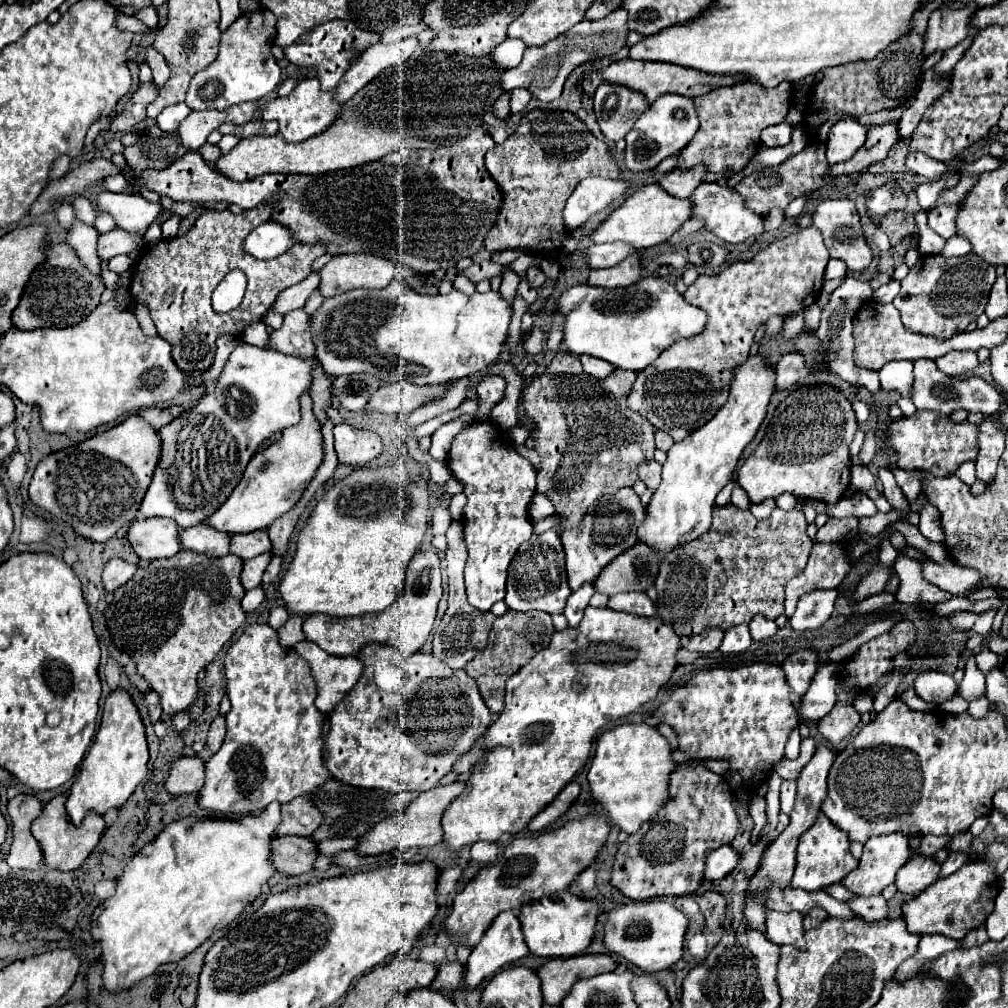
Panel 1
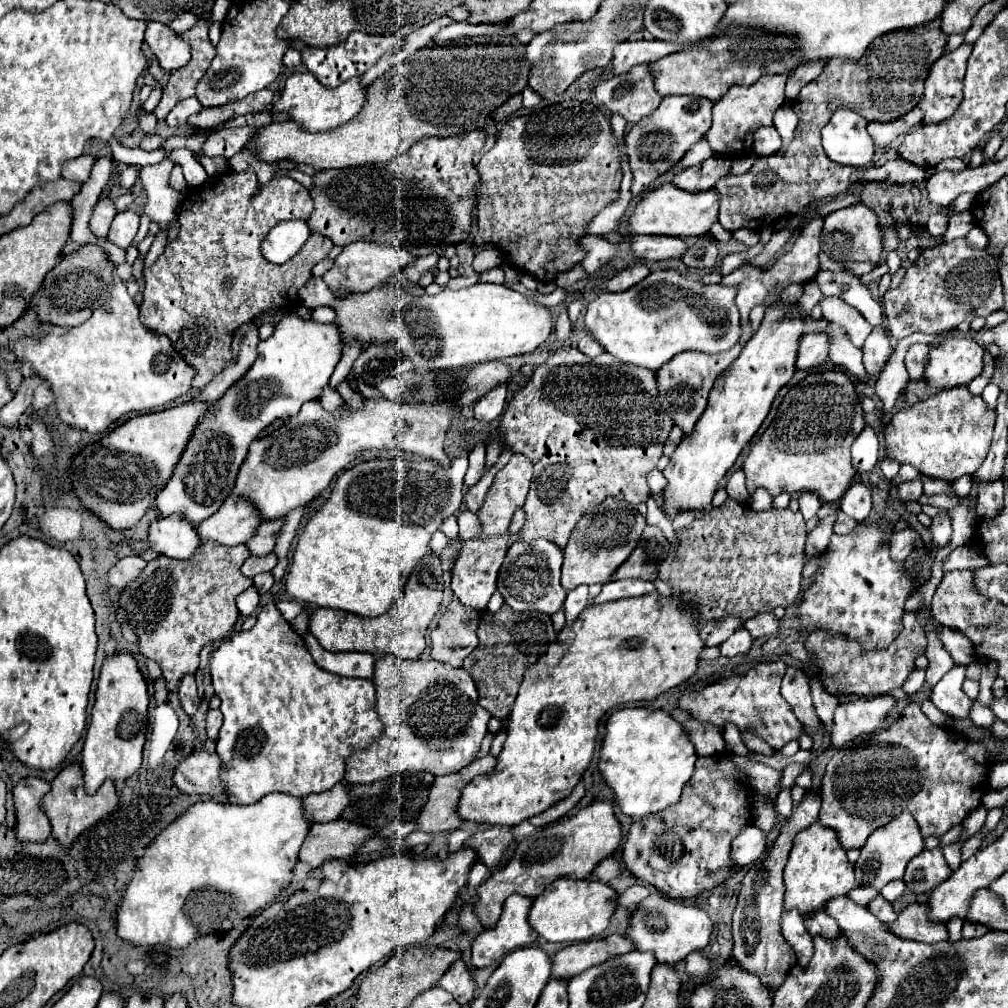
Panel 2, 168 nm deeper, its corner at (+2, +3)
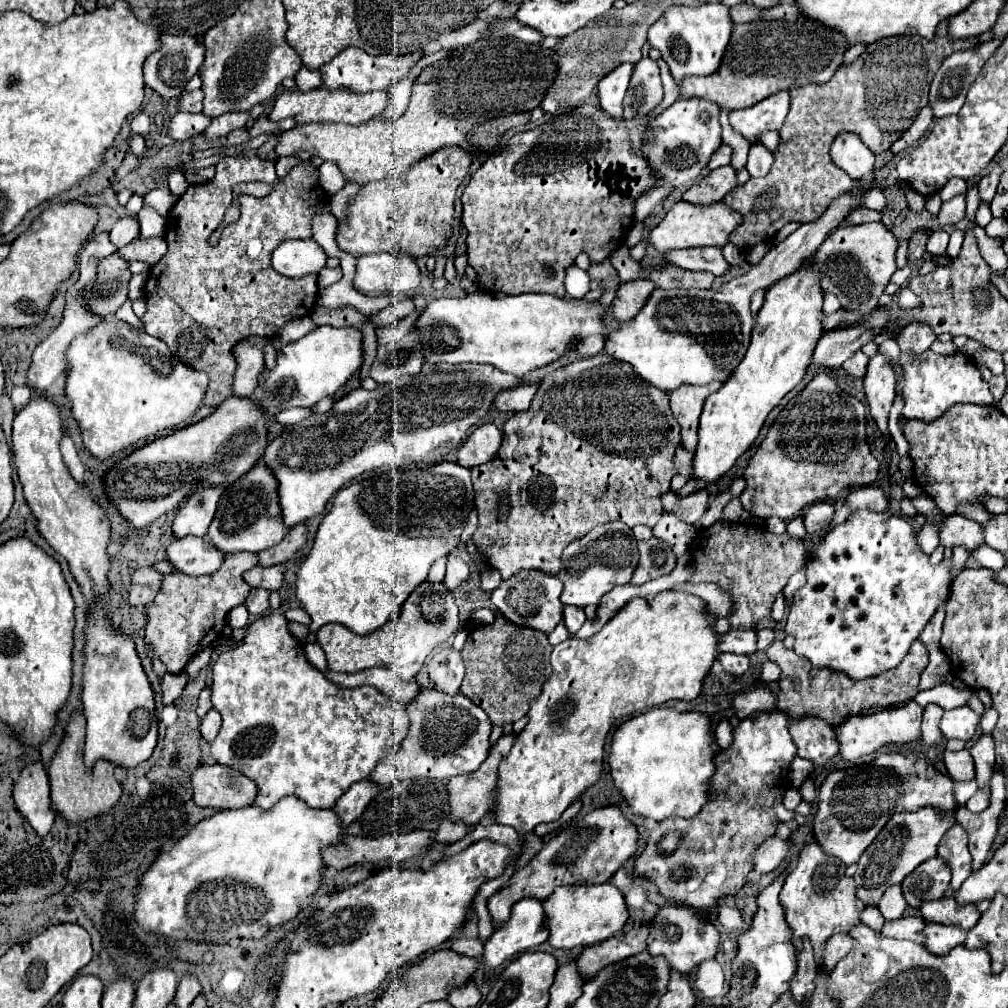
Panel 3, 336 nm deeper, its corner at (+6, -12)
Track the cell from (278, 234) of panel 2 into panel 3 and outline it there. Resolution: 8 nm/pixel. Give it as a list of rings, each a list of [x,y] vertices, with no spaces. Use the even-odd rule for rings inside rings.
[[[285,240],[271,256],[273,268],[289,278],[301,278],[319,272],[325,266],[327,254],[315,240]]]

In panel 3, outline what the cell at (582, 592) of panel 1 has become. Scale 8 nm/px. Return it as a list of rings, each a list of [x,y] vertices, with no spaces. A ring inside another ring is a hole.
[[[565,606],[565,610],[563,610],[563,622],[565,622],[569,634],[575,634],[575,632],[583,626],[583,622],[585,622],[585,612],[583,612],[583,608]]]

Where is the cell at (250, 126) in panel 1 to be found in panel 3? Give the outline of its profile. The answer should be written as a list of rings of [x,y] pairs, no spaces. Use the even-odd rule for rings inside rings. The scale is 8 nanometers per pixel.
[[[257,118],[253,122],[253,126],[249,128],[249,134],[255,138],[259,134],[281,134],[285,130],[291,130],[295,126],[295,122],[291,122],[289,118],[287,120],[281,120],[281,122],[271,122],[269,118]]]

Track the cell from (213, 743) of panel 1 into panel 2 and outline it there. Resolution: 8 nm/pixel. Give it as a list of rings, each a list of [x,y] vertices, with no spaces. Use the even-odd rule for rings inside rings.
[[[211,709],[207,713],[207,737],[209,739],[217,739],[219,735],[219,729],[221,729],[221,723],[223,723],[223,717],[221,717],[221,711],[219,709]]]

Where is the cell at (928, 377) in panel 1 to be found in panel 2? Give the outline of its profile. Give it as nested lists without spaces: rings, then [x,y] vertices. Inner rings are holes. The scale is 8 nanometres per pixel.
[[[913,343],[905,355],[905,367],[911,377],[911,381],[921,381],[923,379],[923,369],[925,369],[925,359],[927,359],[929,347],[925,343]]]

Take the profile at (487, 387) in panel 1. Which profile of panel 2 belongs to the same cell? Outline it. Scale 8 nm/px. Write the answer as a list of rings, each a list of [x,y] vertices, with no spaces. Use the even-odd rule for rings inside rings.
[[[501,385],[499,389],[493,389],[487,397],[481,397],[475,403],[475,419],[477,421],[483,421],[483,423],[495,421],[503,413],[505,395],[507,395],[507,387]]]

